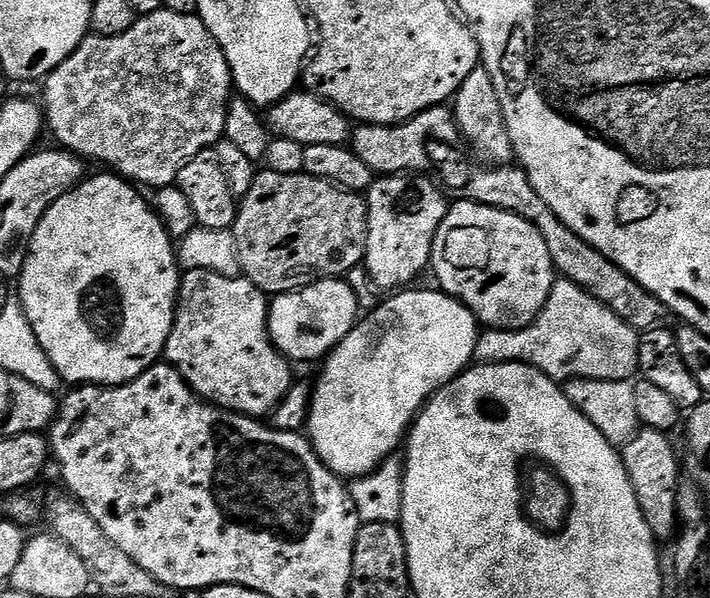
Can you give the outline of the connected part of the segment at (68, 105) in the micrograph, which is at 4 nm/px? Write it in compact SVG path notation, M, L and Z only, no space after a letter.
M167 10L139 17L136 25L130 30L126 30L126 34L118 34L117 36L89 34L80 43L78 50L74 50L74 54L70 54L70 58L66 58L66 62L62 62L49 74L43 81L42 87L44 87L42 111L46 121L46 128L49 133L52 131L53 138L57 140L53 141L61 149L67 150L88 162L101 160L102 163L109 164L112 167L109 169L113 173L119 174L133 185L141 186L140 184L145 184L149 190L173 187L176 184L176 179L182 170L182 166L186 166L186 162L190 158L194 158L200 152L215 149L216 145L224 139L228 101L234 95L232 71L226 62L226 54L222 54L222 46L218 46L214 34L210 34L210 30L201 22L199 15L178 14Z

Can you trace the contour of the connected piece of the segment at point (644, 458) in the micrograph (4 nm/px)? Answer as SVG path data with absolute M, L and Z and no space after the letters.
M644 428L636 433L630 442L623 445L622 455L626 474L634 486L634 494L638 494L638 506L642 506L642 518L646 518L646 526L656 535L657 541L671 541L678 532L676 518L676 491L679 490L682 477L682 464L676 461L676 448L669 437L653 428Z

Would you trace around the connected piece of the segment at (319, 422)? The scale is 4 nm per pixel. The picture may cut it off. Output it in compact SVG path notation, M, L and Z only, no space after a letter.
M400 290L389 295L392 297L385 304L378 305L368 317L365 315L324 357L324 369L314 380L306 435L322 463L341 478L368 476L377 471L399 444L401 447L406 433L432 395L473 363L476 339L481 334L476 315L446 292L412 291Z

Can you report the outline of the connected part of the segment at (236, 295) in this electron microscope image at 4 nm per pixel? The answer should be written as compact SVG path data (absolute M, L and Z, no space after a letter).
M210 270L184 272L180 278L176 317L164 347L163 359L182 374L201 400L225 408L227 412L239 412L242 416L267 417L294 383L293 365L273 346L268 336L269 303L265 292L243 275L223 276Z

